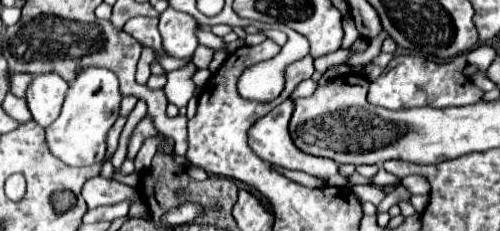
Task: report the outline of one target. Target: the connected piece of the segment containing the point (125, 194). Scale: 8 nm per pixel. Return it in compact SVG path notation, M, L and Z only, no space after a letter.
M93 177L83 185L83 199L89 209L101 207L101 205L115 205L125 199L137 199L133 187L127 187L115 179L105 177Z

